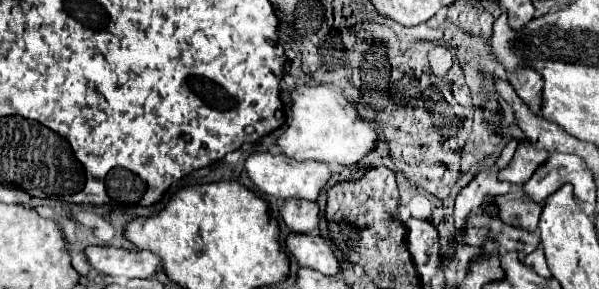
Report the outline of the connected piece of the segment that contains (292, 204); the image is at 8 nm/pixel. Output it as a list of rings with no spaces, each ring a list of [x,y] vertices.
[[[289,199],[281,209],[283,221],[295,233],[313,233],[319,229],[319,207],[317,203],[303,199]]]

